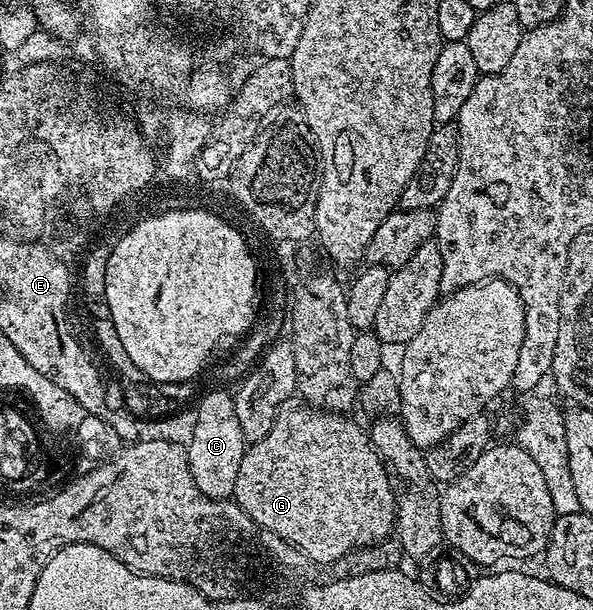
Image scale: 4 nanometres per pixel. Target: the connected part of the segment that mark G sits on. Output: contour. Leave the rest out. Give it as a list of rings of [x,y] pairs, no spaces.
[[[289,404],[281,409],[274,419],[274,427],[270,427],[270,431],[266,431],[266,439],[253,441],[245,448],[242,455],[242,467],[238,467],[238,483],[234,483],[232,497],[236,504],[242,507],[242,511],[246,511],[246,515],[250,515],[250,519],[254,519],[254,523],[258,523],[261,529],[264,531],[274,531],[274,535],[286,539],[294,547],[301,549],[317,566],[332,565],[335,561],[342,560],[351,549],[360,549],[363,545],[372,545],[375,541],[384,541],[387,537],[390,537],[396,520],[394,481],[390,476],[390,470],[384,458],[372,446],[365,426],[363,429],[358,422],[351,421],[351,416],[343,413],[330,413],[326,409],[317,409],[315,405],[299,404]]]

